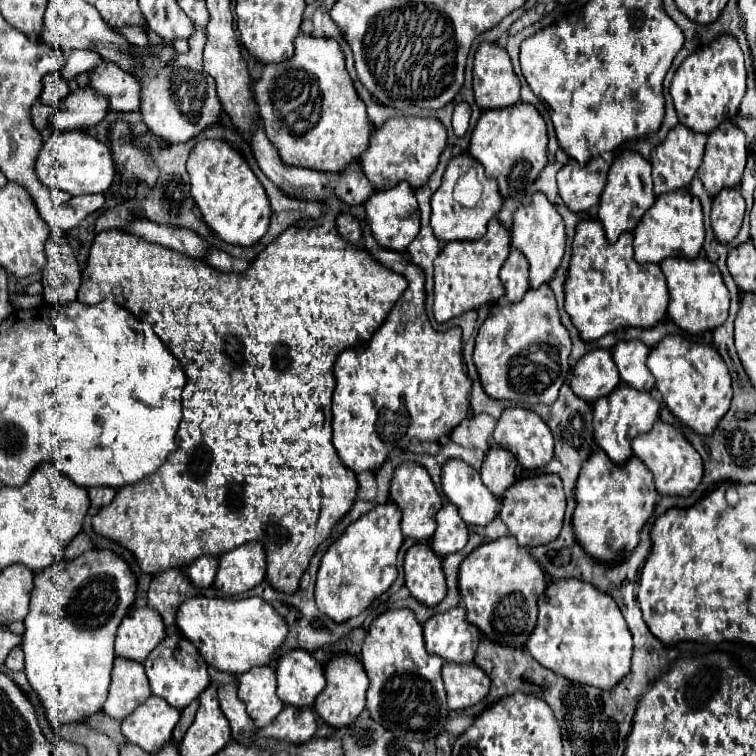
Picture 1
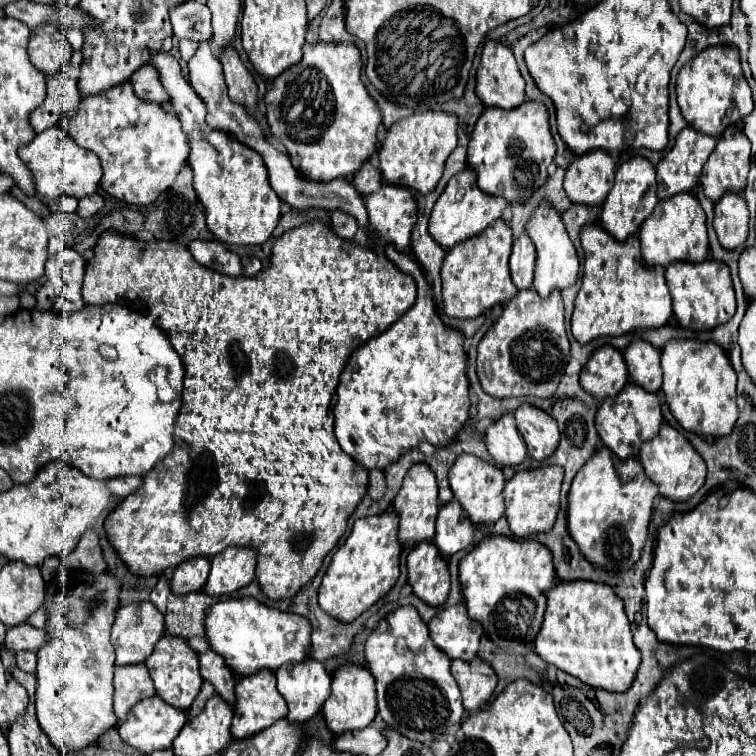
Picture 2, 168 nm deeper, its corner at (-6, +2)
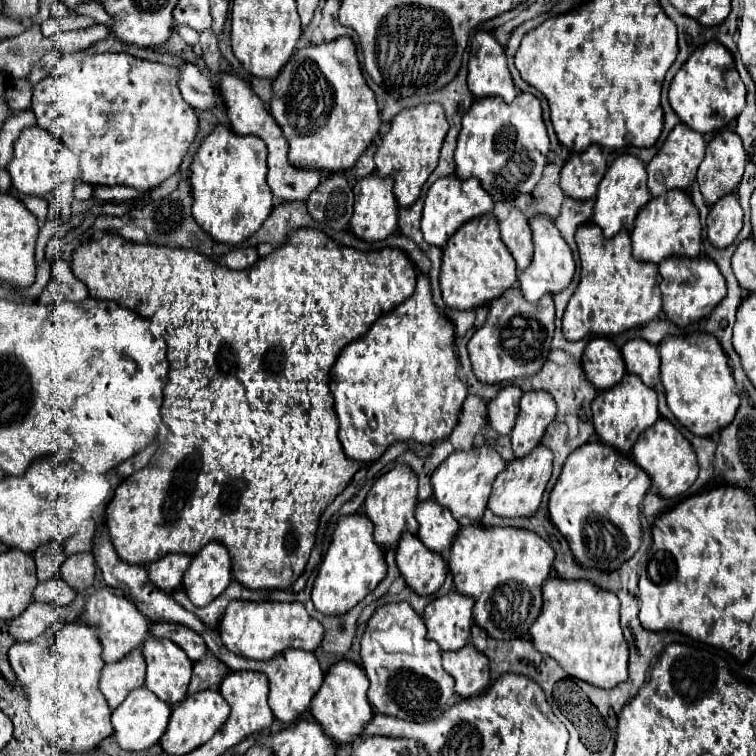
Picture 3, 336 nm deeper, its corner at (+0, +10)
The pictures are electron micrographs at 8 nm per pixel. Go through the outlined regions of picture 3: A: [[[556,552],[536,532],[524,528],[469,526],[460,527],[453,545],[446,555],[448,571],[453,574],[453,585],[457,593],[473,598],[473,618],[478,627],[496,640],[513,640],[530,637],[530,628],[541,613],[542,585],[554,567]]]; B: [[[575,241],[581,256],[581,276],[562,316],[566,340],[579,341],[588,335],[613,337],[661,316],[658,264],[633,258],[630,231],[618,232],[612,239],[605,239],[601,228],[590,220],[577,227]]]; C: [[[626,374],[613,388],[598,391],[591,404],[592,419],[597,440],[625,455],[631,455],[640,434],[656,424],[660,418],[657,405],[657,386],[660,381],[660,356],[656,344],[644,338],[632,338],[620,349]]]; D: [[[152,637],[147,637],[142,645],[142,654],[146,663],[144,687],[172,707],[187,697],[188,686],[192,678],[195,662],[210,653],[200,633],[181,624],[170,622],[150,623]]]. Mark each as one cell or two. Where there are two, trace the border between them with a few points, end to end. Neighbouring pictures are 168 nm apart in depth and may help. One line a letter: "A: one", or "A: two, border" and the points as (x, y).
A: one
B: one
C: two, border (626, 373), (632, 372), (647, 385), (656, 388)
D: two, border (152, 637), (170, 639), (194, 662)

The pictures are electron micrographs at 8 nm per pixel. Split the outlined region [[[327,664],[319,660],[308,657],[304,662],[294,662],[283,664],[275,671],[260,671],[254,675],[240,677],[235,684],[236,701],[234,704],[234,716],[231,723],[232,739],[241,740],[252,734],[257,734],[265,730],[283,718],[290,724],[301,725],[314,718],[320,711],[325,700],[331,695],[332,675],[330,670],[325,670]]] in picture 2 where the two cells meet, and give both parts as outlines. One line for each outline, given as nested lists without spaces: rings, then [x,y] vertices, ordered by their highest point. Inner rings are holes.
[[[308,657],[304,662],[283,664],[278,670],[274,671],[277,690],[279,690],[288,706],[286,717],[288,723],[301,725],[322,711],[325,700],[331,695],[332,685],[332,675],[330,670],[327,674],[326,666],[327,664]]]
[[[260,671],[254,675],[238,678],[235,684],[235,694],[234,716],[231,723],[232,739],[245,739],[287,717],[288,706],[277,690],[274,671]]]

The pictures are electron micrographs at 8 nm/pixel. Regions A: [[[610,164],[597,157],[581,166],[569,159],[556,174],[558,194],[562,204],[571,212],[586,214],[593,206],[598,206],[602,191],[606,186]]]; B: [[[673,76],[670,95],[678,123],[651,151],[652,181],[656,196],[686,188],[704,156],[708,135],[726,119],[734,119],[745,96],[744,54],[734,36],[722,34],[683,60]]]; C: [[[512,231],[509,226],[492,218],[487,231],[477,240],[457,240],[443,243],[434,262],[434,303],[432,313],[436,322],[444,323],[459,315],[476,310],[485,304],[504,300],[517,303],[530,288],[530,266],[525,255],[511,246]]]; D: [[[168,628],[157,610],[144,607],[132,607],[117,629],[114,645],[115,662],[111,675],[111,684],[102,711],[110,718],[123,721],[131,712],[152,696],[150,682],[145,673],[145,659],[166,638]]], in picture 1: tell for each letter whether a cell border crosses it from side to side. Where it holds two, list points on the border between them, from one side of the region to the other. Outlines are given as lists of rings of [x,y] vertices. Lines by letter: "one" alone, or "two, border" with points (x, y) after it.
A: one
B: two, border (678, 123), (680, 122), (693, 130), (701, 131), (707, 135)
C: two, border (511, 248), (499, 271), (499, 281), (504, 289), (503, 299)
D: two, border (115, 657), (128, 657), (143, 663)

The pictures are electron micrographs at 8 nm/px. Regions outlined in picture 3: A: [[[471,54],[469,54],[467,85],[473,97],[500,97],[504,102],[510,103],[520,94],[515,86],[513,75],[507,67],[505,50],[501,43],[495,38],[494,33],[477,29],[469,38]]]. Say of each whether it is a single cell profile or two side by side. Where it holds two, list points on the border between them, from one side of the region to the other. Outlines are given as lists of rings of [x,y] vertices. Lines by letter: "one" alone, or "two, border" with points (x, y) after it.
A: one

